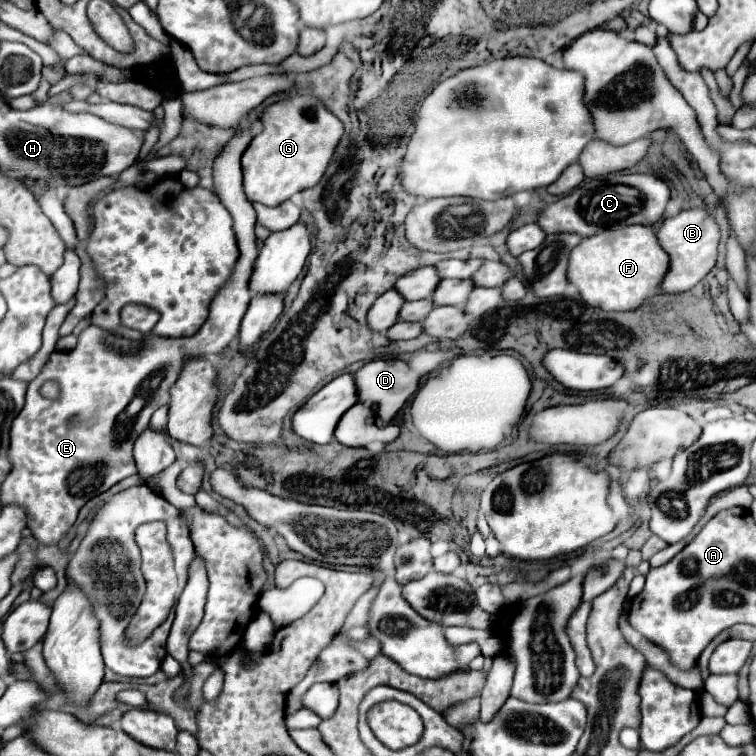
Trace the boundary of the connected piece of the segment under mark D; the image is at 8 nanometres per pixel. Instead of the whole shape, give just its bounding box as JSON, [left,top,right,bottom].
[356,360,418,422]

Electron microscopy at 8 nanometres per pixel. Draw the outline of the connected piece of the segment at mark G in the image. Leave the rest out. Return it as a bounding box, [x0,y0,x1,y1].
[242,96,344,206]

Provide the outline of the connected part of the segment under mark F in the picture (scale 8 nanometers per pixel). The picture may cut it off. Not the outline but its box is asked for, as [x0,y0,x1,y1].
[568,226,668,312]

